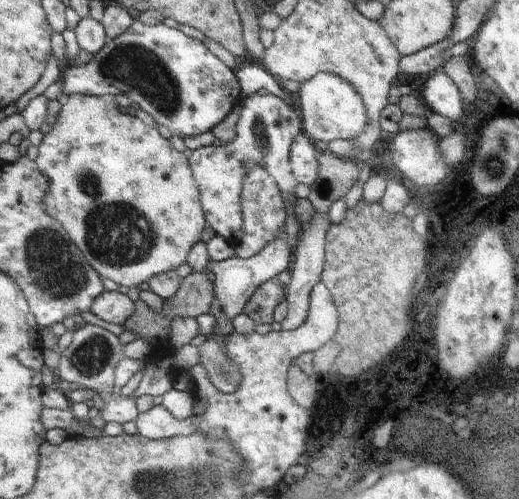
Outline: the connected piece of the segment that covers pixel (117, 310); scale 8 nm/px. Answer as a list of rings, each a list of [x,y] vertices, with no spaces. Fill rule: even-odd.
[[[106,290],[96,298],[89,311],[108,323],[124,326],[134,315],[136,304],[124,293]]]

